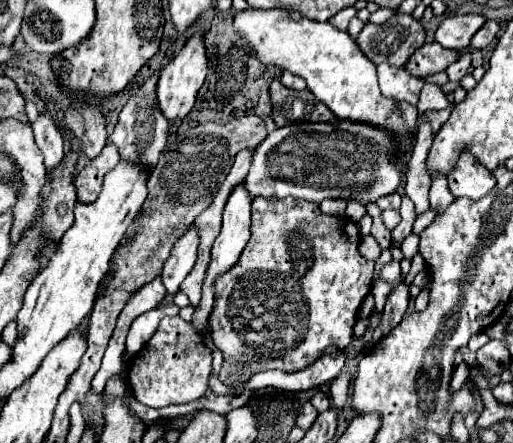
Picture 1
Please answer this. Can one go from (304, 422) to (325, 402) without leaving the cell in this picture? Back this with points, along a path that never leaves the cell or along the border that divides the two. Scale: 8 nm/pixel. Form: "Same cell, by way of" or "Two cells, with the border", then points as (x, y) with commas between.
Two cells, with the border (308, 400), (313, 404), (313, 407), (315, 407), (315, 409), (317, 409), (319, 413)

